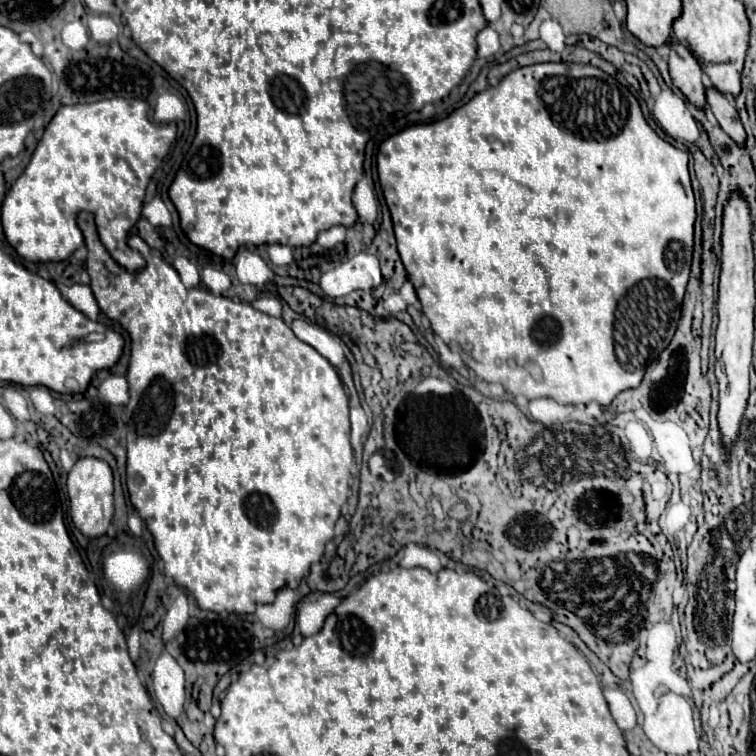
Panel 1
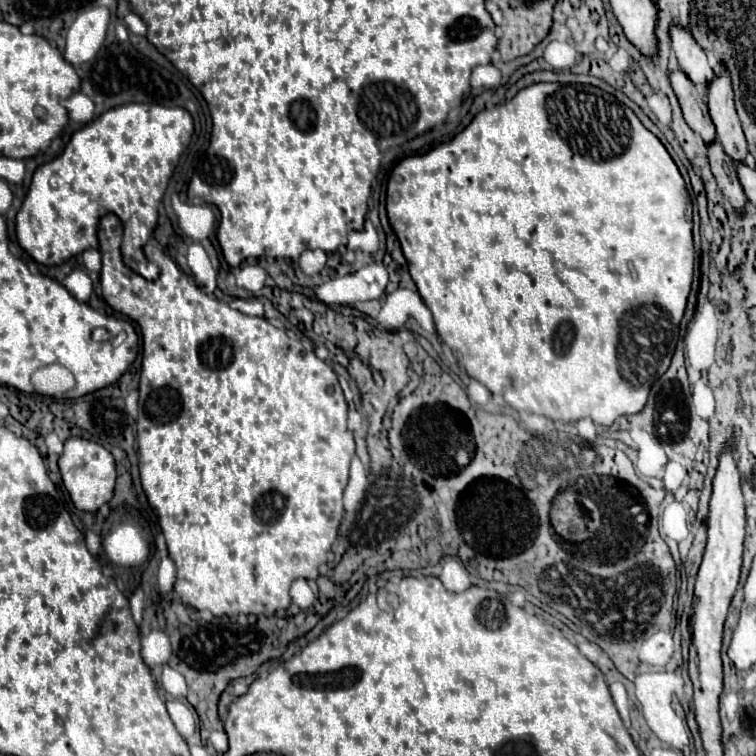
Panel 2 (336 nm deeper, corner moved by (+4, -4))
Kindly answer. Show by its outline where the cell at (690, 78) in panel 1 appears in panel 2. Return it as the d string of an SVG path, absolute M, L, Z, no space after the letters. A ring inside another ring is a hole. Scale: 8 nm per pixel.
M716 141L716 145L708 145L708 159L712 173L716 177L716 183L726 197L726 201L734 207L738 215L746 213L746 195L742 191L742 185L736 175L736 165L732 165L732 159L724 153L722 145Z

